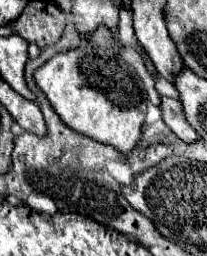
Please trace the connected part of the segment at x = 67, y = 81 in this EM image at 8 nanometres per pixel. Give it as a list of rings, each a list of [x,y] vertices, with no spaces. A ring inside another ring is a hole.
[[[106,46],[60,52],[34,72],[34,80],[72,130],[110,144],[122,154],[128,154],[140,142],[148,104],[148,96],[142,90],[144,84],[136,70]]]

